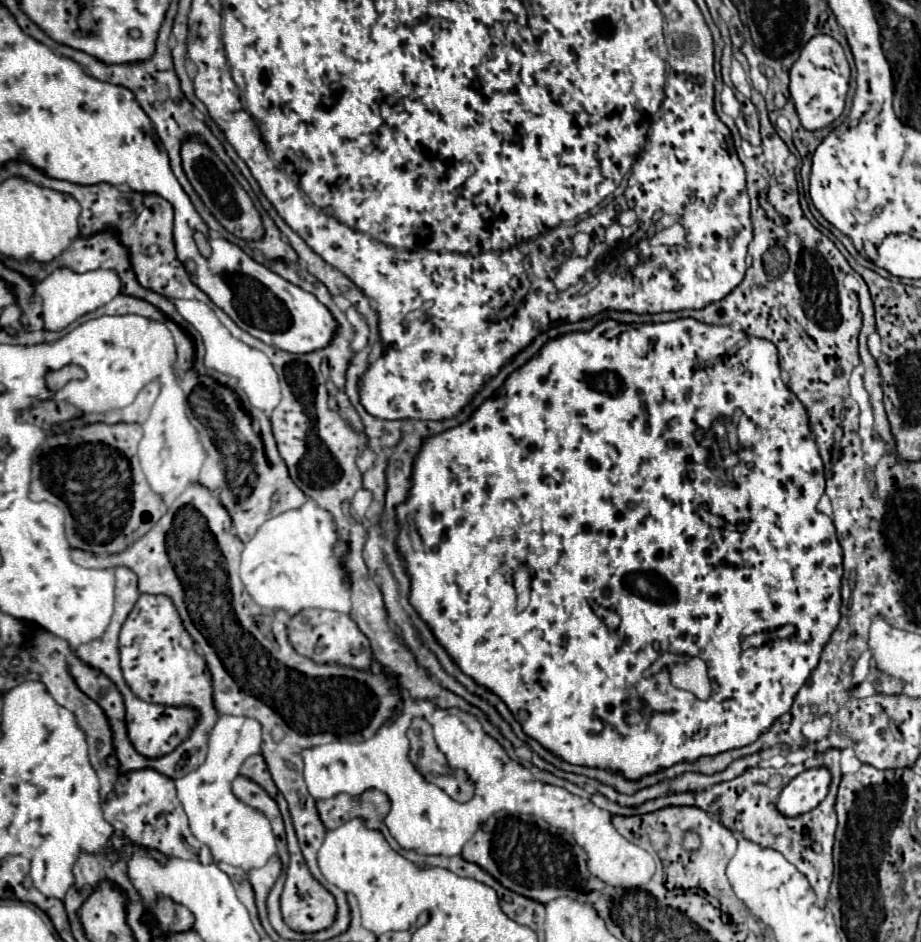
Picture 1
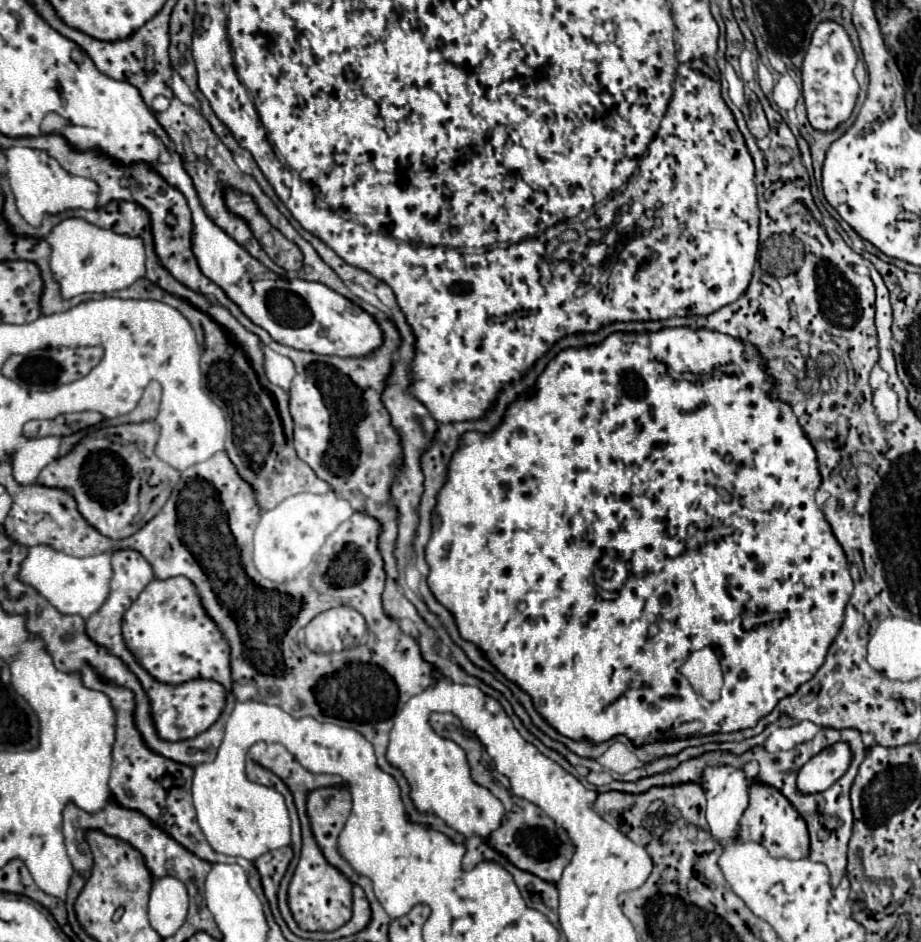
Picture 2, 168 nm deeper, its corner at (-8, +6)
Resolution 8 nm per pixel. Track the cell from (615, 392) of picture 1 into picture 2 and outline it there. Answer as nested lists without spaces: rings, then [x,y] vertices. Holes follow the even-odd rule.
[[[664,328],[648,334],[646,340],[646,344],[640,344],[632,334],[616,332],[598,346],[562,350],[538,378],[536,394],[532,398],[518,398],[508,408],[500,428],[492,434],[464,434],[460,448],[454,452],[448,466],[448,482],[438,494],[434,510],[436,524],[432,526],[432,536],[426,546],[426,560],[430,566],[428,586],[436,600],[454,614],[462,638],[484,650],[486,658],[508,680],[528,692],[534,708],[550,726],[572,740],[590,738],[594,744],[606,742],[618,734],[626,734],[636,746],[646,738],[686,738],[690,732],[680,734],[678,728],[690,722],[700,722],[704,726],[700,732],[692,732],[694,736],[752,728],[764,714],[772,712],[782,698],[794,694],[800,684],[810,680],[824,664],[824,656],[840,632],[844,608],[852,594],[852,578],[844,550],[832,536],[832,528],[814,500],[820,486],[816,452],[804,436],[792,408],[770,398],[766,382],[772,384],[772,378],[766,374],[766,364],[756,348],[706,328]],[[722,400],[730,400],[730,406],[722,406]],[[704,416],[720,416],[720,424],[704,424]],[[690,528],[696,528],[702,534],[710,534],[714,528],[722,532],[714,534],[714,540],[704,540],[700,546],[694,546]],[[744,610],[786,612],[786,616],[744,630]],[[706,646],[716,648],[716,656],[724,668],[724,686],[718,702],[700,698],[690,686],[684,688],[686,678],[678,674],[678,668],[690,652]],[[602,686],[606,686],[606,690],[602,690]]]

